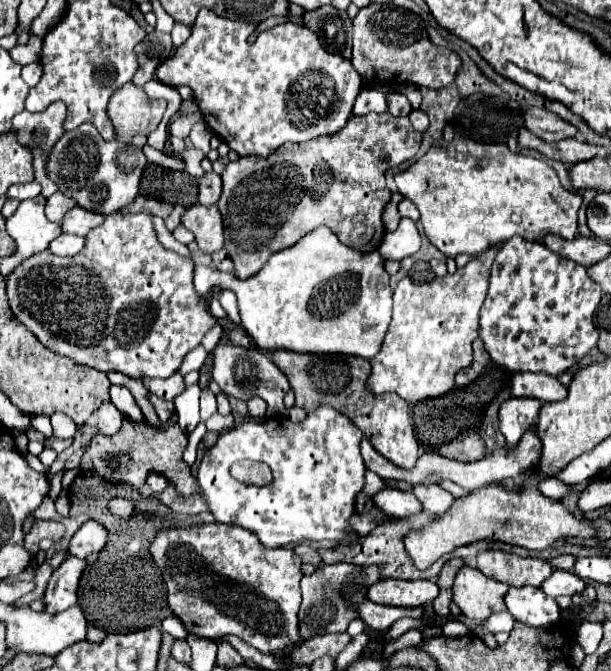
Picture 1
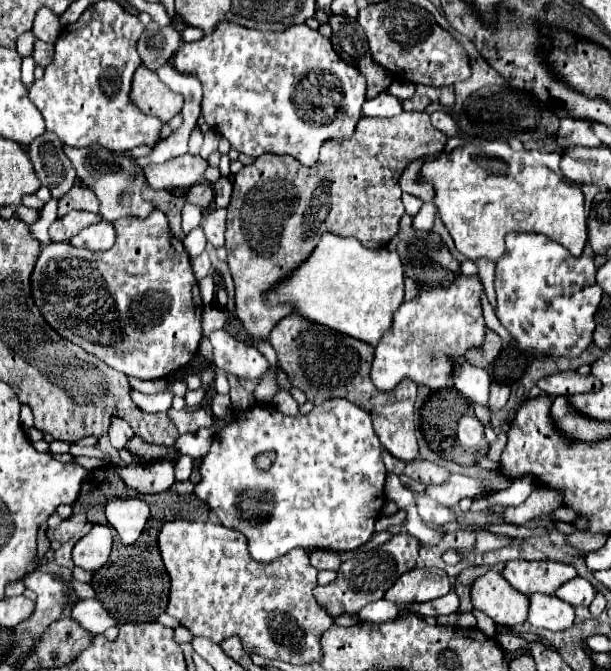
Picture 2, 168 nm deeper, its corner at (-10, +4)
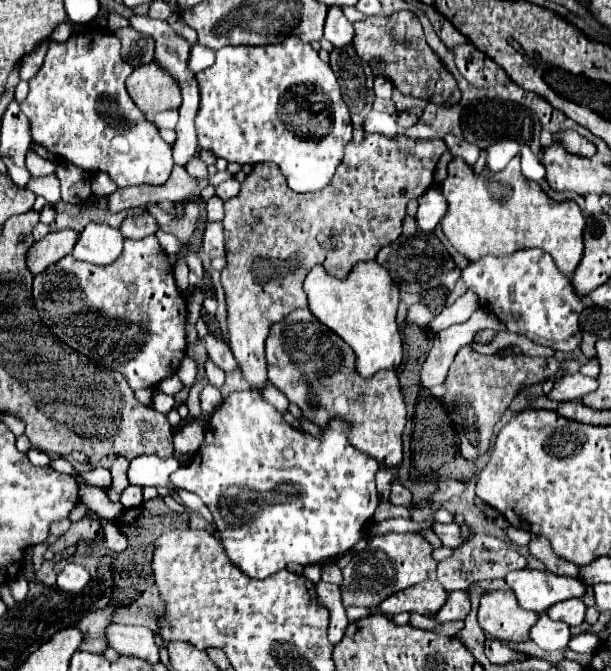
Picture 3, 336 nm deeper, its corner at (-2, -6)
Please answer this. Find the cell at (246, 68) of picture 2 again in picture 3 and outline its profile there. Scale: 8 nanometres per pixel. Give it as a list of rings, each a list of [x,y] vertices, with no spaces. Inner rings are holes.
[[[296,35],[266,47],[222,47],[216,53],[216,63],[210,69],[200,71],[196,77],[202,93],[202,103],[196,117],[200,149],[214,153],[214,157],[222,157],[228,163],[274,163],[280,167],[290,189],[298,193],[318,191],[330,183],[336,167],[342,161],[344,147],[352,141],[352,127],[350,115],[344,111],[336,75],[328,63],[318,57],[318,51],[296,39]]]

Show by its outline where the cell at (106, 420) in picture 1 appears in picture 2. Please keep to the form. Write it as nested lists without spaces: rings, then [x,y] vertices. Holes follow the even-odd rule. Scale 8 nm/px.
[[[112,417],[110,419],[110,429],[108,429],[108,437],[110,437],[110,443],[120,451],[126,447],[126,441],[132,439],[134,431],[132,427],[128,425],[128,421],[124,421],[122,417]]]

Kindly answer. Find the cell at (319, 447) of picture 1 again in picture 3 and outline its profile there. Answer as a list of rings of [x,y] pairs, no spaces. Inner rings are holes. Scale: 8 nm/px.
[[[248,389],[248,391],[234,391],[230,393],[222,405],[214,411],[212,419],[210,419],[210,437],[204,437],[204,443],[200,445],[200,449],[196,451],[196,455],[192,457],[192,461],[184,467],[180,467],[178,471],[172,473],[172,479],[168,483],[168,489],[174,493],[178,489],[184,489],[184,491],[190,491],[194,495],[198,495],[204,505],[210,509],[210,513],[214,515],[214,521],[216,521],[216,531],[222,539],[222,545],[230,557],[230,561],[242,571],[246,573],[248,577],[254,577],[254,579],[266,579],[268,575],[284,569],[288,563],[300,563],[300,565],[312,565],[312,563],[322,563],[322,561],[328,561],[328,559],[334,559],[334,557],[340,557],[344,555],[348,549],[352,549],[360,537],[362,537],[362,531],[364,531],[364,525],[372,519],[380,499],[378,499],[378,491],[376,491],[376,483],[374,483],[374,475],[376,471],[380,469],[378,461],[372,459],[370,455],[364,455],[362,451],[354,449],[348,439],[346,439],[346,423],[336,419],[332,421],[332,427],[328,431],[324,431],[324,435],[320,439],[312,437],[312,435],[306,435],[306,433],[298,433],[296,429],[292,429],[284,417],[260,395],[260,391],[256,389]]]

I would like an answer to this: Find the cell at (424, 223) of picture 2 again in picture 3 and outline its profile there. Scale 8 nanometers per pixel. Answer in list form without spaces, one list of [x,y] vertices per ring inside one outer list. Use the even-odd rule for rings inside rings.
[[[432,185],[420,199],[420,207],[416,213],[416,221],[422,231],[434,231],[434,227],[442,221],[442,217],[448,211],[448,203],[444,201],[444,195],[438,185]]]

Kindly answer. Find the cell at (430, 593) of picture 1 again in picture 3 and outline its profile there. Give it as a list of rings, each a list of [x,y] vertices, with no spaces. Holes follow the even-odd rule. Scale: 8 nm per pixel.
[[[426,579],[416,587],[408,587],[408,591],[398,591],[396,595],[384,599],[384,603],[380,603],[380,611],[388,617],[408,611],[416,611],[420,615],[436,615],[436,611],[440,611],[440,607],[446,603],[446,597],[448,593],[438,581]]]

